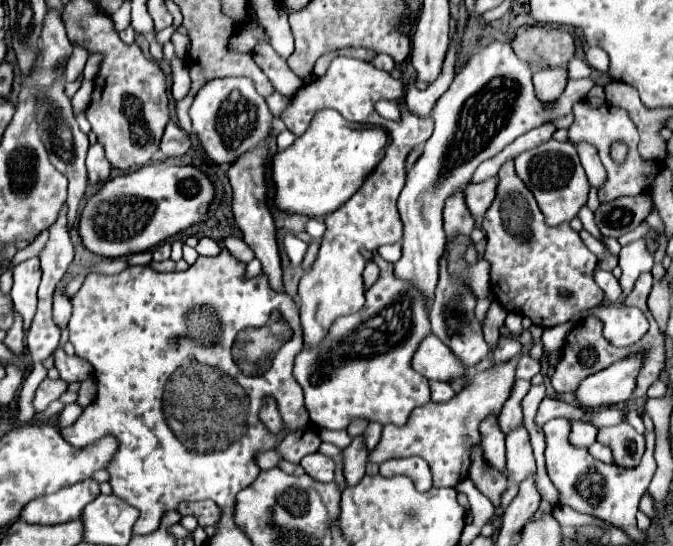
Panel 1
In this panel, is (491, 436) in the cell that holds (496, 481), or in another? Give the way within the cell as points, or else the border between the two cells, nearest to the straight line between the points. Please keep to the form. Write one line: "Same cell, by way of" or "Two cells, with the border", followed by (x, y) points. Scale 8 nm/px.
Two cells, with the border (481, 445), (482, 458), (484, 458), (484, 462), (487, 462), (487, 465), (489, 465), (490, 468), (505, 473)

